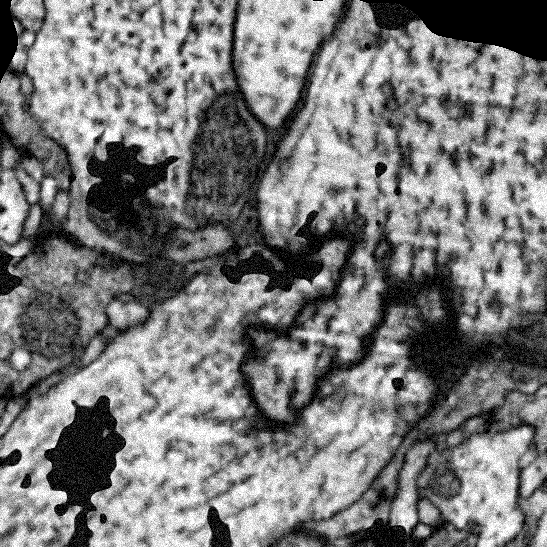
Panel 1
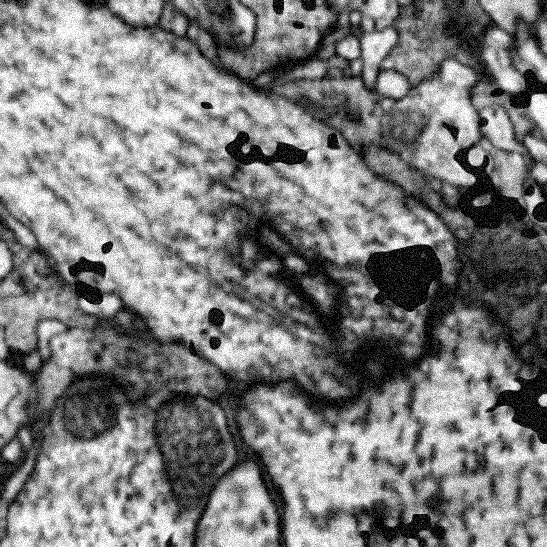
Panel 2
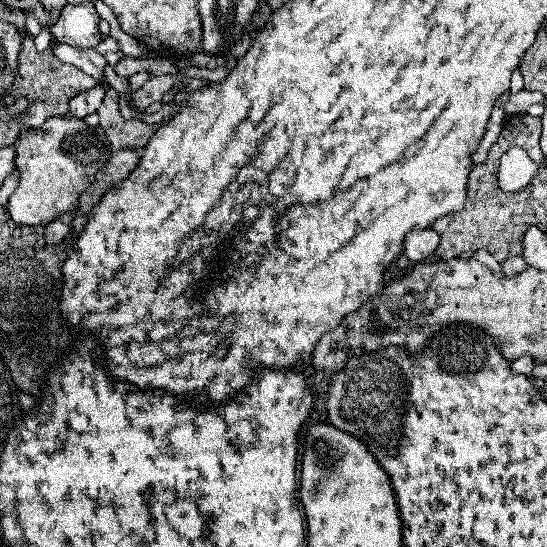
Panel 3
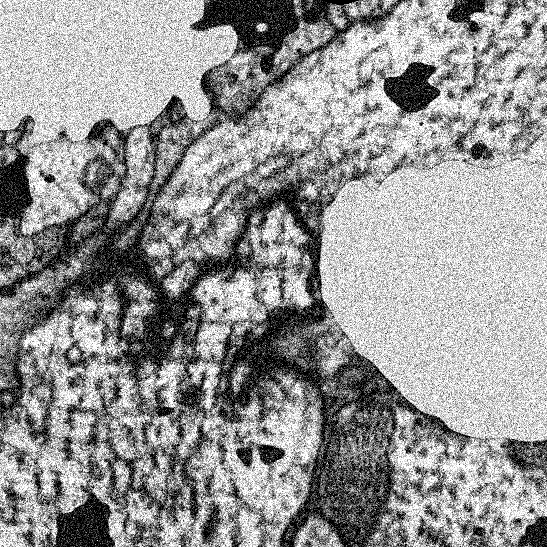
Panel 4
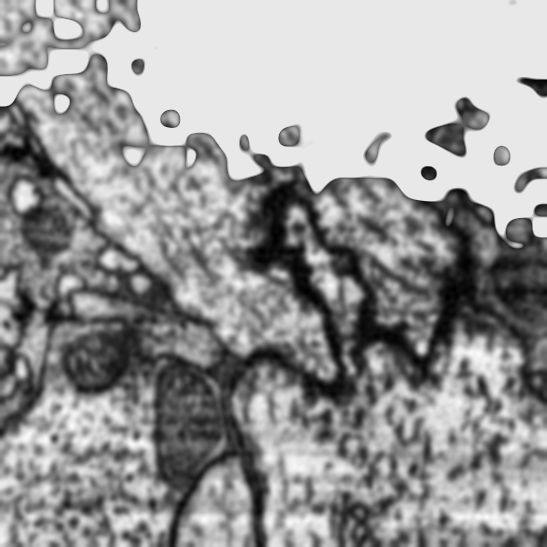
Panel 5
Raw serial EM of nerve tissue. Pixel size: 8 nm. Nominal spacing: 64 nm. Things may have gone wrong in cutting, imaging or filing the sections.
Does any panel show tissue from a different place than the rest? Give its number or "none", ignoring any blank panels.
none

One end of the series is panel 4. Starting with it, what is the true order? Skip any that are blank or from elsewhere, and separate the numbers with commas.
4, 1, 5, 2, 3

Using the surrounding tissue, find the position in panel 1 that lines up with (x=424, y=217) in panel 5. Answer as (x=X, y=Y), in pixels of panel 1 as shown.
(x=418, y=406)

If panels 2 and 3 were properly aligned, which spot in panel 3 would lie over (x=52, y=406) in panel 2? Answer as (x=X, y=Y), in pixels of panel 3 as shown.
(x=495, y=329)

